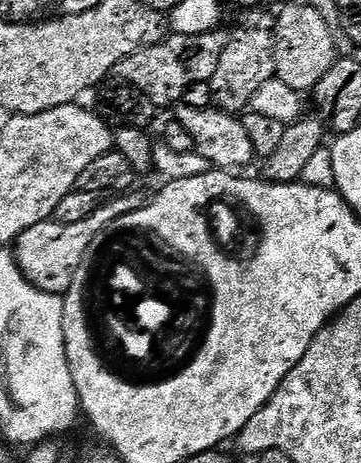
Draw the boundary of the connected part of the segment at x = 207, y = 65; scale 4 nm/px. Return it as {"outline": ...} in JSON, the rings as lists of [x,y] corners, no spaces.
{"outline":[[[225,29],[199,33],[198,35],[170,34],[164,41],[140,47],[131,57],[123,57],[119,61],[115,75],[122,84],[139,89],[158,109],[172,108],[184,100],[187,89],[191,85],[208,83],[215,69],[219,69],[219,57],[223,57],[223,49],[227,49],[230,32]]]}

